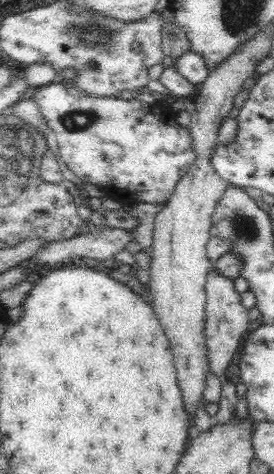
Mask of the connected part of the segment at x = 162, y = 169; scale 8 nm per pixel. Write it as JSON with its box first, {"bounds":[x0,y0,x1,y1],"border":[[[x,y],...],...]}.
{"bounds":[31,79,197,207],"border":[[[60,79],[34,88],[31,95],[33,97],[33,101],[39,105],[40,112],[43,114],[44,122],[49,125],[49,128],[57,136],[61,160],[63,160],[67,167],[71,169],[75,176],[77,176],[79,180],[82,180],[83,183],[95,184],[95,186],[98,186],[107,197],[120,201],[124,207],[136,202],[147,202],[151,204],[165,203],[171,194],[173,194],[173,190],[175,190],[177,182],[185,176],[185,172],[189,170],[189,166],[193,164],[193,160],[195,160],[195,156],[197,156],[195,147],[193,147],[193,143],[191,143],[189,128],[183,128],[183,126],[180,126],[177,123],[176,118],[178,115],[178,109],[174,110],[173,108],[168,107],[167,104],[161,104],[158,101],[148,104],[132,96],[126,99],[122,96],[93,96],[83,93],[83,91],[77,89],[75,85],[69,86],[66,83],[63,83],[63,80]]]}

